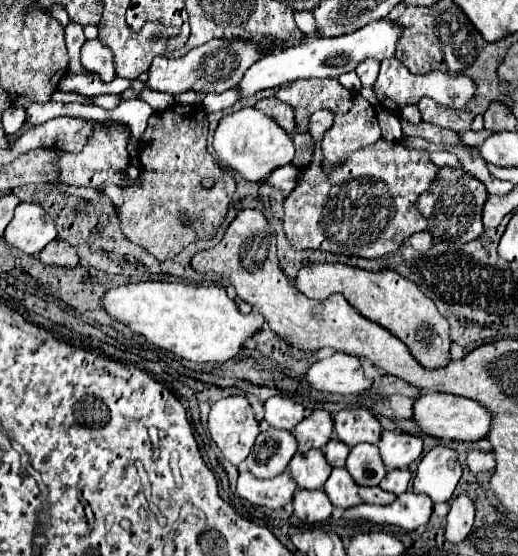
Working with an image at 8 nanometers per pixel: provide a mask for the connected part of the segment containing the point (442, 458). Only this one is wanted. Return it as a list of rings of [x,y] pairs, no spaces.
[[[445,446],[429,450],[417,466],[413,488],[419,494],[427,494],[433,502],[447,502],[461,478],[461,466],[457,452]]]

